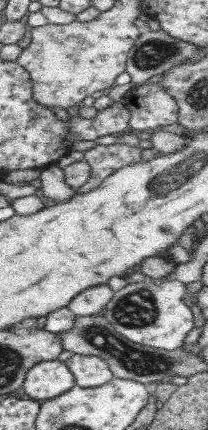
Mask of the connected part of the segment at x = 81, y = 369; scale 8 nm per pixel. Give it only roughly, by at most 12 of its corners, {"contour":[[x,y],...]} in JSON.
{"contour":[[74,354],[64,365],[80,388],[113,378],[106,362]]}

